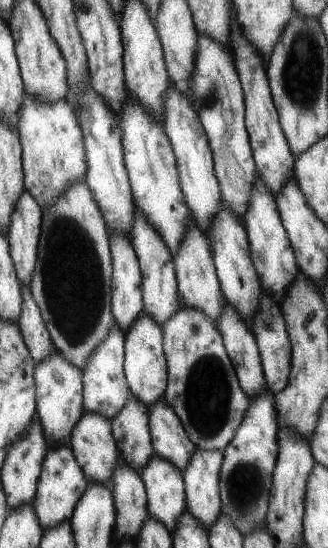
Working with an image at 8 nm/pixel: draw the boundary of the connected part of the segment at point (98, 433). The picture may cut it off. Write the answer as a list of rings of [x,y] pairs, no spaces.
[[[85,411],[71,429],[68,444],[85,481],[99,481],[105,487],[111,487],[118,449],[111,435],[109,419]]]

